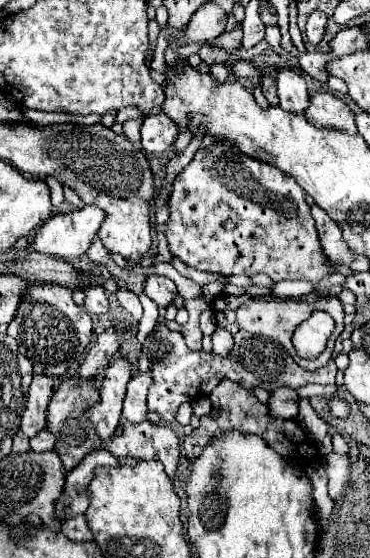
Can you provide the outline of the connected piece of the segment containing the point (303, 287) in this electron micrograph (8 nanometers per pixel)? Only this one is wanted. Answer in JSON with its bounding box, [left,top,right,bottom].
[271,280,311,298]

